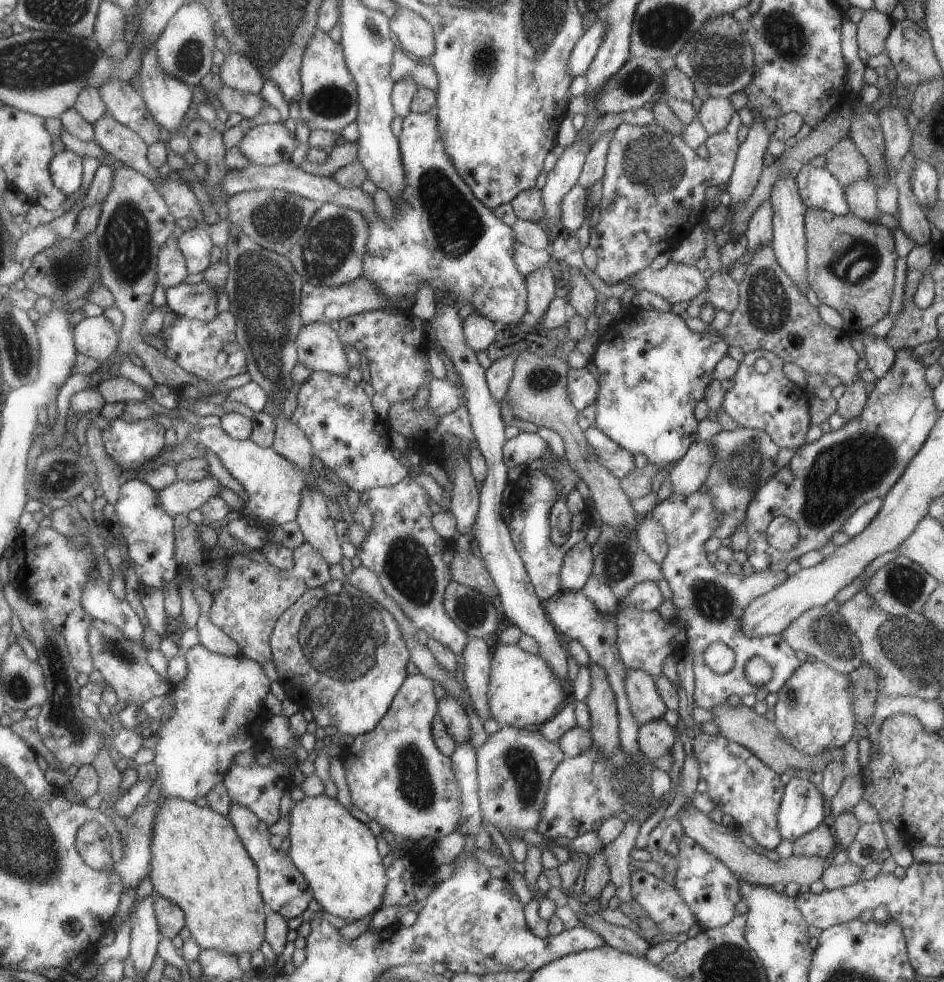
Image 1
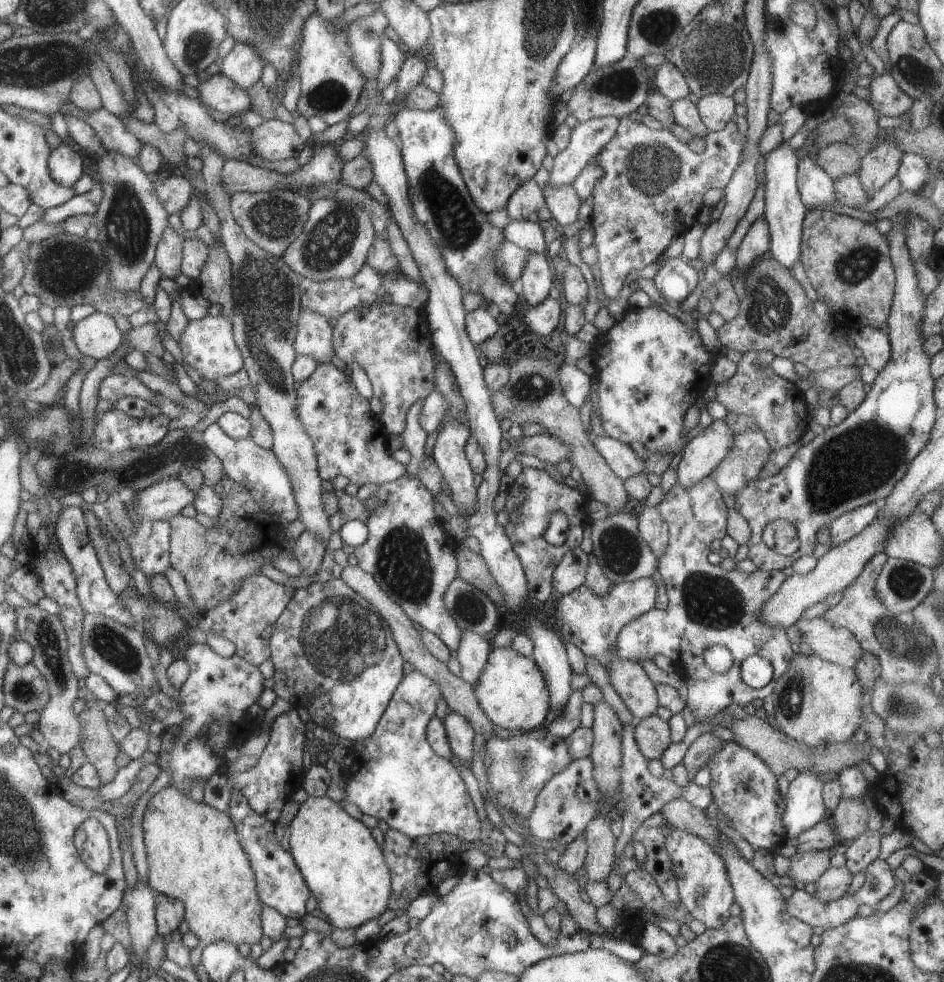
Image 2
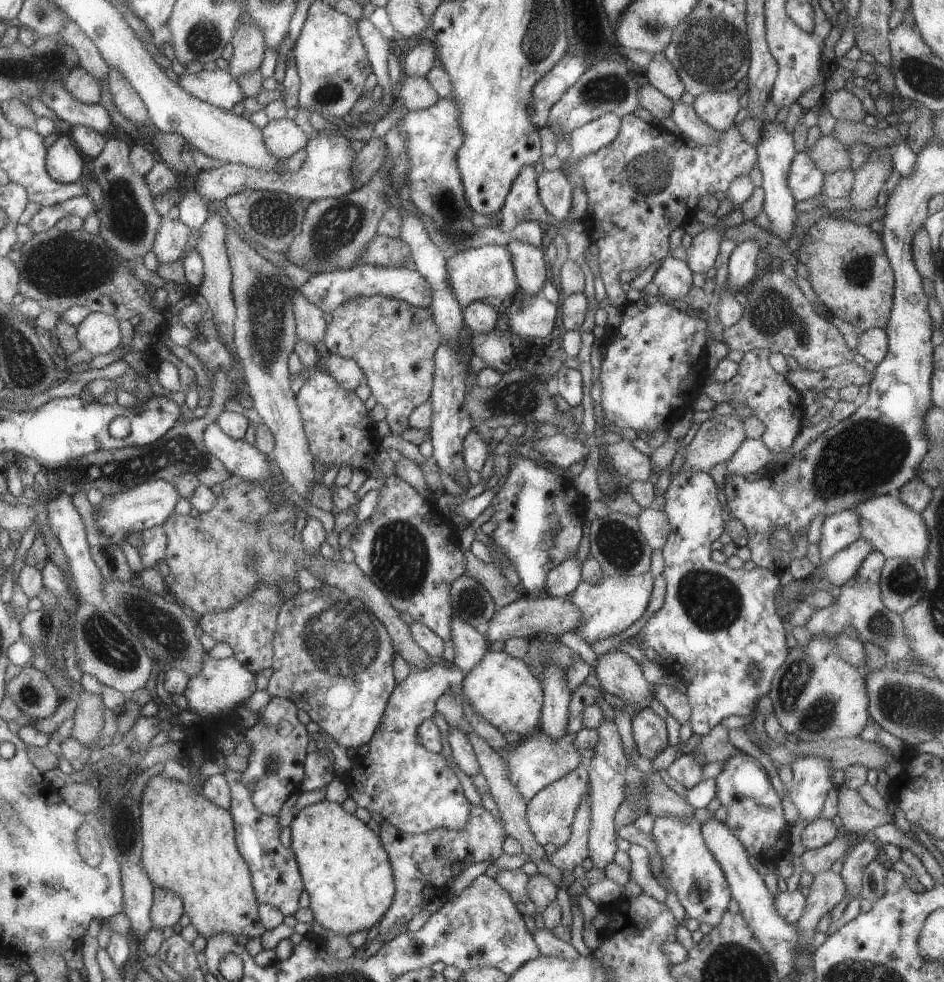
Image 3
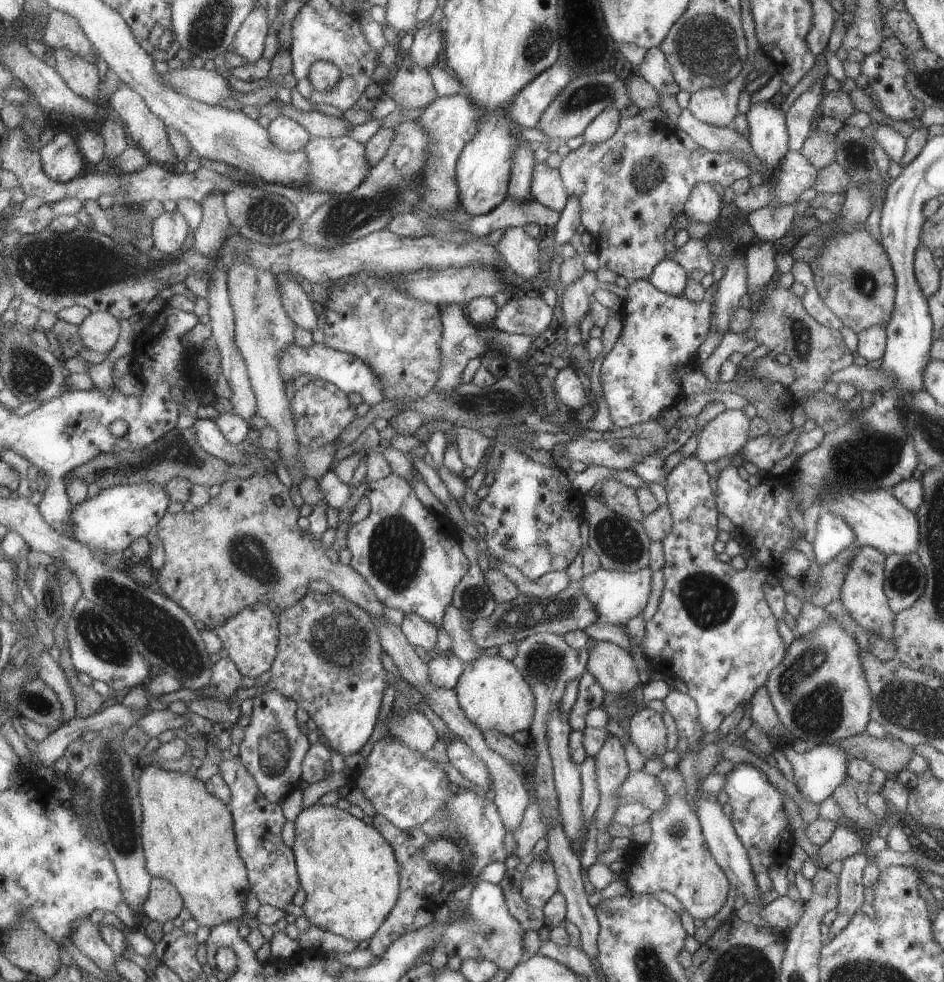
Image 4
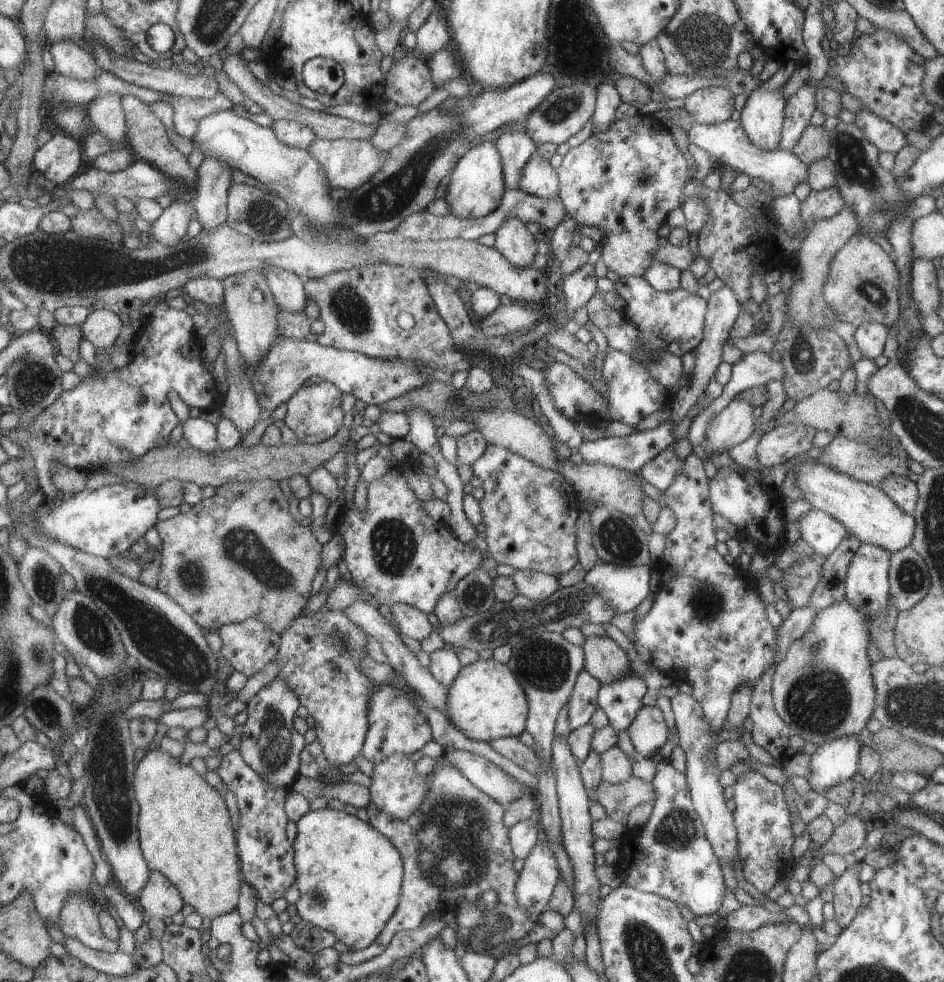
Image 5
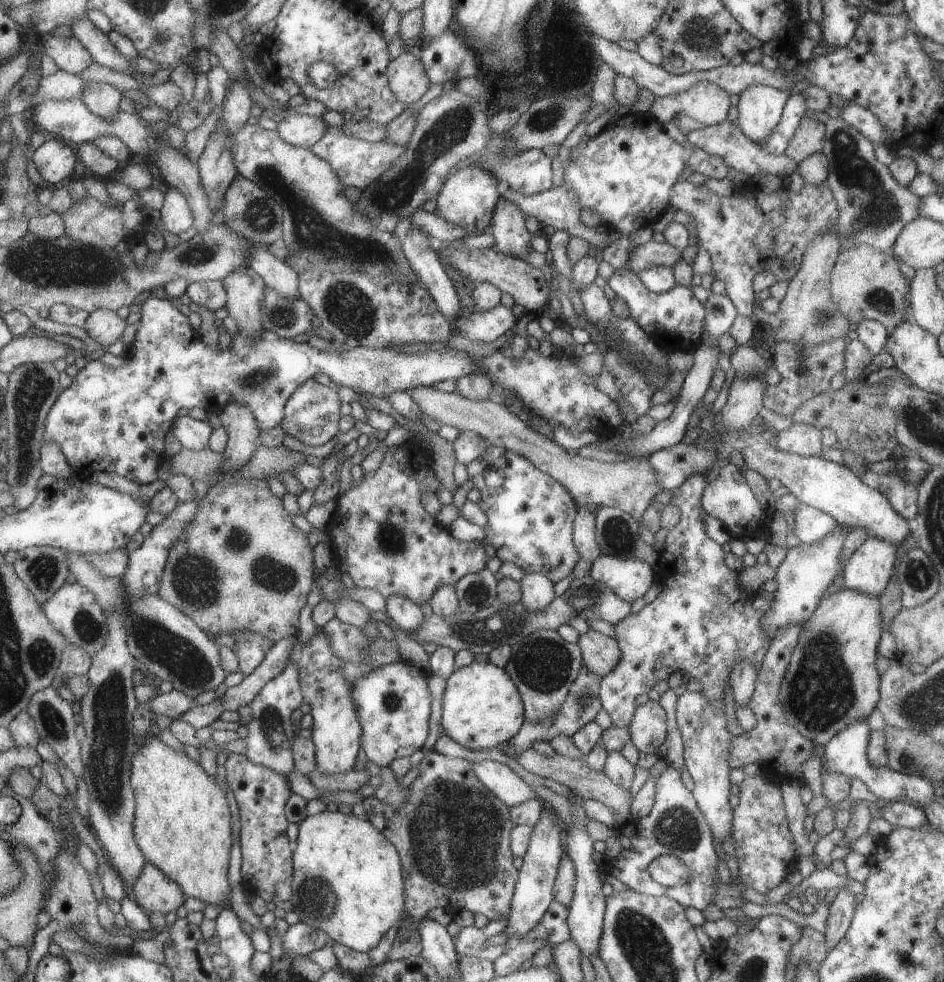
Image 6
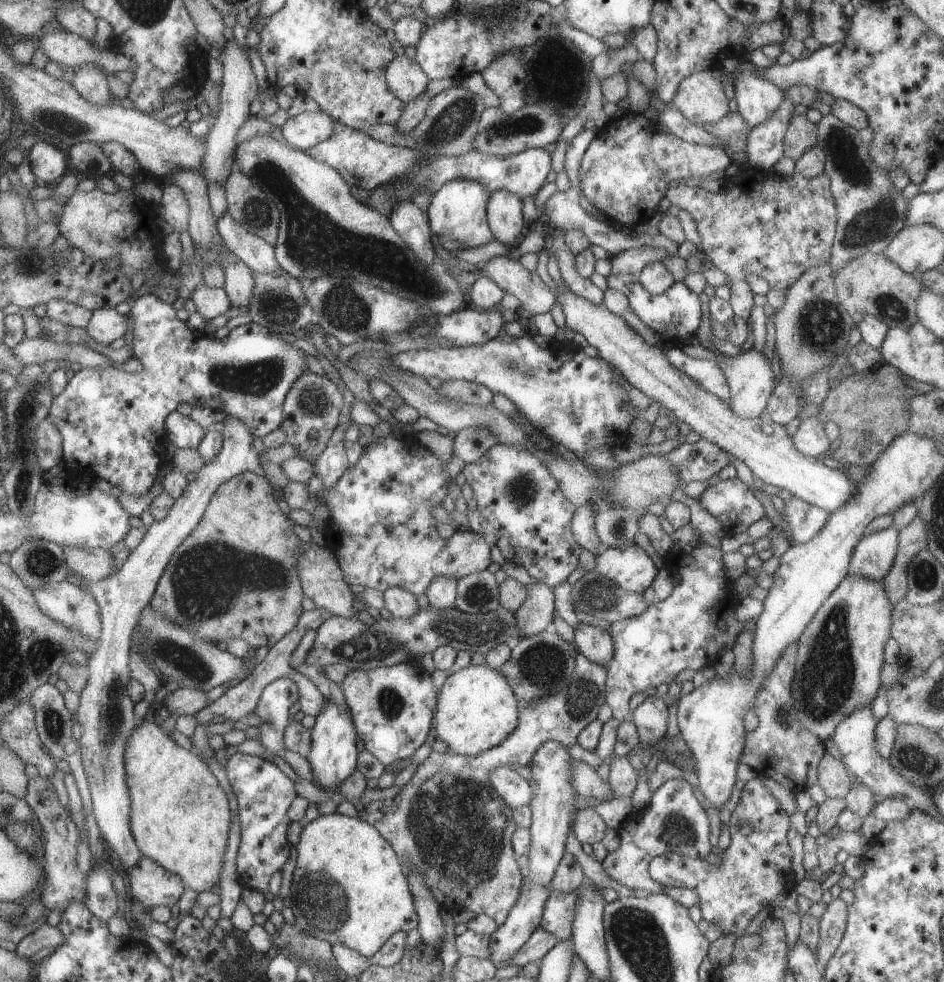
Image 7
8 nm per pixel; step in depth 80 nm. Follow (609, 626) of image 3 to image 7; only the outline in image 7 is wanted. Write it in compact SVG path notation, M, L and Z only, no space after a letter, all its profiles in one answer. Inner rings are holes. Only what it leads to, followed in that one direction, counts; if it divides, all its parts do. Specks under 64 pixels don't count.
M638 545L607 548L595 557L594 574L607 578L629 594L642 594L653 582L659 569L656 557L645 554Z

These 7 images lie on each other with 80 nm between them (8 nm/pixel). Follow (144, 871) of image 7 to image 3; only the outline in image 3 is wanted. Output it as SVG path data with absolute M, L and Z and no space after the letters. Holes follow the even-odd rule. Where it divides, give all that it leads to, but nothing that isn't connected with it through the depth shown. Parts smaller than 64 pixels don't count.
M154 887L152 893L153 902L149 913L152 926L161 930L165 926L173 926L184 913L181 898L175 892L161 887Z

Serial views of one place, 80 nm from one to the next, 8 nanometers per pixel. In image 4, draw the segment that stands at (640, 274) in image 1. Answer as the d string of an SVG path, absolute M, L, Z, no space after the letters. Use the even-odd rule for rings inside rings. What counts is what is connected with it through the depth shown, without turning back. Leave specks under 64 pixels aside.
M663 258L655 264L647 280L661 292L681 295L687 277L688 274L682 266L671 259Z

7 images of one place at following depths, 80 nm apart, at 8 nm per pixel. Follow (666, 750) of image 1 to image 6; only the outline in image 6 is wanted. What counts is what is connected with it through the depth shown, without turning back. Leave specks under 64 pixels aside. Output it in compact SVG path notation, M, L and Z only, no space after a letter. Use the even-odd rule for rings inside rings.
M651 699L637 705L633 711L631 722L628 724L628 729L630 741L638 752L654 755L658 746L665 741L665 710L657 701Z

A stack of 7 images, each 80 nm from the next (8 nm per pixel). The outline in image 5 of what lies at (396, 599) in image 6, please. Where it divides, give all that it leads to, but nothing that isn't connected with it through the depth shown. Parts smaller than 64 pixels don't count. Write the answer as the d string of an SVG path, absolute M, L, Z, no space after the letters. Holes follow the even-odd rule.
M393 603L388 607L401 634L420 642L433 630L426 614L419 609L403 603Z

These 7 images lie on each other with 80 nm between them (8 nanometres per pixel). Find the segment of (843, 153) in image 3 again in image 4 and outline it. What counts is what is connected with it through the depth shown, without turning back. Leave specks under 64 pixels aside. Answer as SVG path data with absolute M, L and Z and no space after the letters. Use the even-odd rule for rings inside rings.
M815 129L808 132L798 151L813 168L820 169L834 161L835 149L834 136Z

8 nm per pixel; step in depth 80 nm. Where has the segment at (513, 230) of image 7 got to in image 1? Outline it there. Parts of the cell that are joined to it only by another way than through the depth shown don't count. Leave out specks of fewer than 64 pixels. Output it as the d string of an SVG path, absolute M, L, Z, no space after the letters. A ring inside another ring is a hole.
M543 265L525 276L524 285L526 288L526 311L538 321L541 314L545 312L549 301L554 297L553 290L559 284L553 279L549 265Z

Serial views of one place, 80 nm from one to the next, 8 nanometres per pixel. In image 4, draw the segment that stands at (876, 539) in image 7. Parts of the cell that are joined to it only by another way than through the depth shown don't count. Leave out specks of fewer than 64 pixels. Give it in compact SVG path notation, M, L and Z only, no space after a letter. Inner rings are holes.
M869 545L859 547L844 572L839 602L855 624L861 626L865 632L871 631L880 637L885 637L894 646L894 637L892 636L894 612L888 607L888 600L884 593L885 561L886 556L880 550Z

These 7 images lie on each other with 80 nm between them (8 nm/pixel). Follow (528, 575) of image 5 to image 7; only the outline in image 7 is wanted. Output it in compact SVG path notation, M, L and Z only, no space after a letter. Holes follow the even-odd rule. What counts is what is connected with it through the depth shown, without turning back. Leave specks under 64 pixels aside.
M535 580L527 587L527 596L521 607L514 613L515 626L519 628L520 638L533 636L545 630L545 626L554 619L554 597L551 588Z

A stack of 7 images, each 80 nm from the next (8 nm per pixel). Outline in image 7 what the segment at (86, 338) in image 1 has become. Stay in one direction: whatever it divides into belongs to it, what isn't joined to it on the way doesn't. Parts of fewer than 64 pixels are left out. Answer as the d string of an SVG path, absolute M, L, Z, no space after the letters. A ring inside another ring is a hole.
M100 308L92 311L85 332L89 338L101 345L122 338L127 330L127 317L121 316L115 308Z

